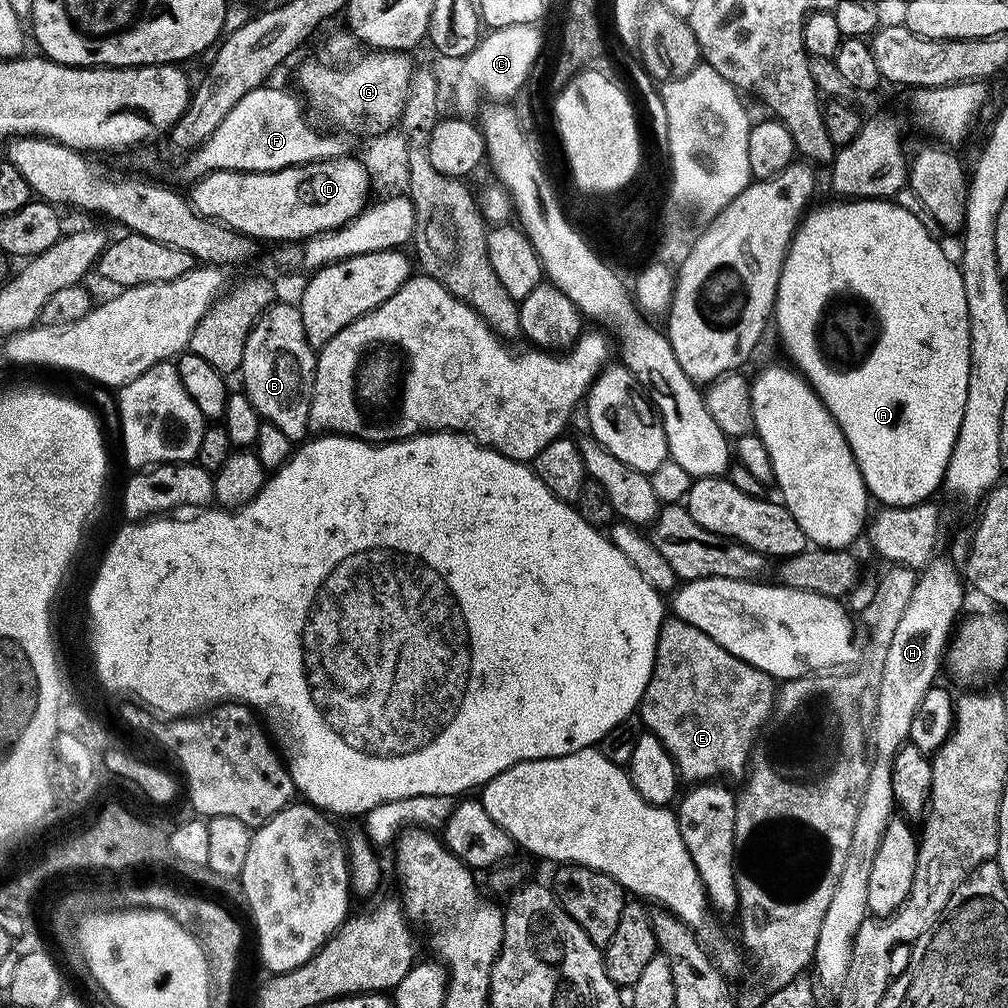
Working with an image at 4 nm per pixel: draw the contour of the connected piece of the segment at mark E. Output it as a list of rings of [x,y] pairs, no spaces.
[[[668,618],[658,634],[656,664],[640,699],[638,717],[643,727],[666,746],[676,767],[676,775],[683,783],[685,780],[685,785],[695,786],[717,778],[728,778],[724,776],[743,777],[750,767],[754,741],[767,725],[778,699],[772,687],[772,677],[718,646],[718,642],[701,628],[679,618]]]

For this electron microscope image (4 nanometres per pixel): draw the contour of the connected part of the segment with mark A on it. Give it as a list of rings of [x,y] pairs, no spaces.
[[[833,199],[833,204],[820,204],[809,207],[801,221],[796,225],[792,244],[782,266],[782,274],[776,291],[774,309],[774,328],[788,351],[787,359],[797,372],[805,376],[808,384],[818,394],[818,398],[830,410],[838,422],[862,474],[869,493],[881,501],[881,505],[890,508],[909,508],[933,499],[932,495],[944,483],[944,471],[950,462],[954,442],[958,438],[958,426],[962,426],[962,414],[966,410],[966,386],[970,382],[970,322],[966,306],[966,290],[962,286],[962,274],[957,261],[952,260],[940,249],[940,244],[933,233],[927,232],[906,210],[887,200],[850,200]]]

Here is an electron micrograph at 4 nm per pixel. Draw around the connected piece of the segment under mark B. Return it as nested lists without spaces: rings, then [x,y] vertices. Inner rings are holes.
[[[295,303],[269,305],[246,338],[238,371],[240,376],[244,375],[242,391],[254,402],[254,410],[258,410],[261,421],[278,426],[293,442],[303,441],[310,432],[308,419],[317,355],[317,349],[312,348],[306,338],[302,314]]]

